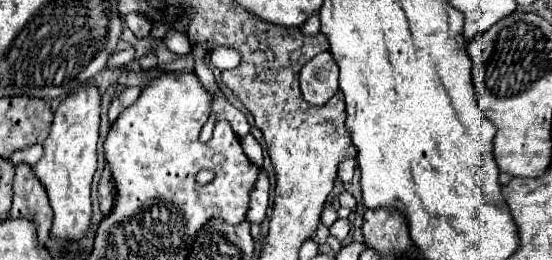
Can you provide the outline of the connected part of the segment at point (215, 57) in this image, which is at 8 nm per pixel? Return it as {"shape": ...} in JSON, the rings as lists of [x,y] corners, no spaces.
{"shape":[[[217,48],[211,52],[211,64],[219,70],[231,70],[231,68],[237,68],[239,62],[241,62],[241,56],[237,50],[233,48]]]}

